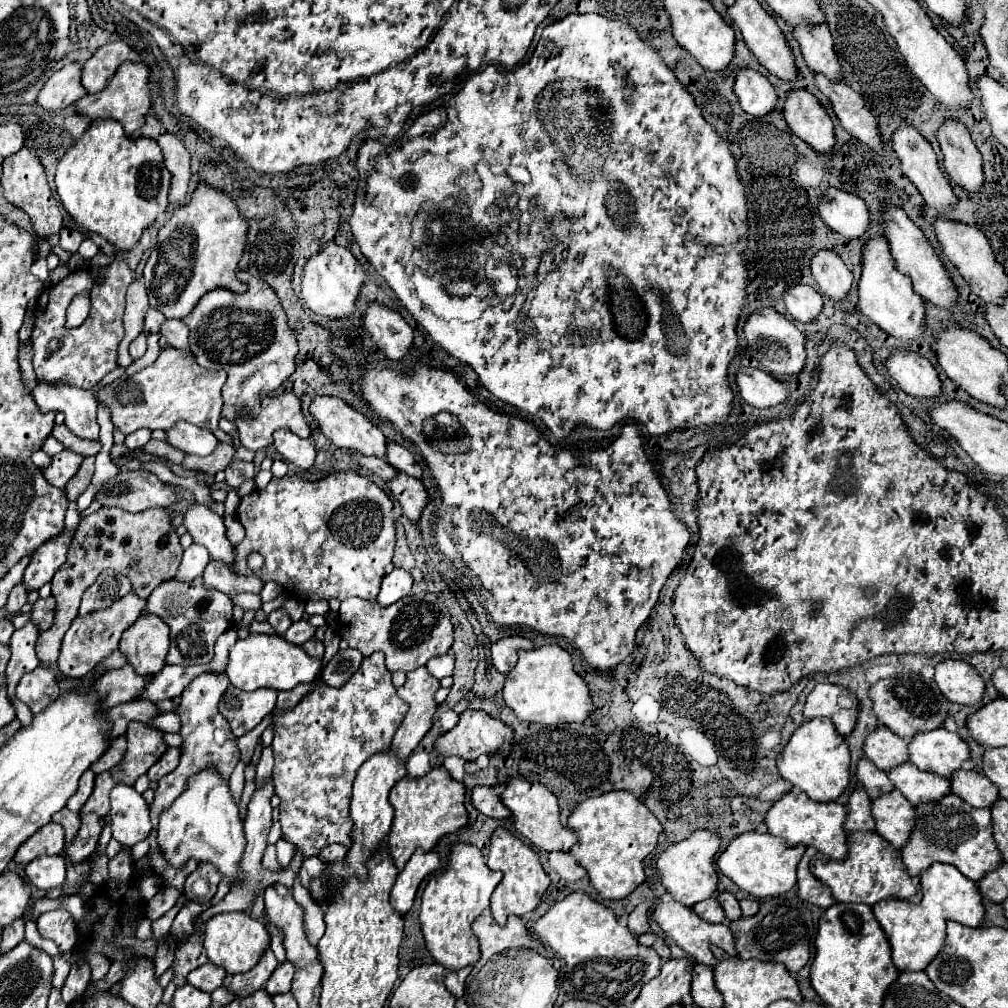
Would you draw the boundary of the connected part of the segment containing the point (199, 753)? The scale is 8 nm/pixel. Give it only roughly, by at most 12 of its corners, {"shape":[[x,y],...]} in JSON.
{"shape":[[201,674],[181,694],[179,766],[159,780],[151,818],[217,768],[229,780],[237,738],[217,710],[225,674]]}

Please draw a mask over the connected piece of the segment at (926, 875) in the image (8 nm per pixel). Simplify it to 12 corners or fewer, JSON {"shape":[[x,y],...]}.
{"shape":[[949,864],[921,874],[919,904],[873,906],[899,972],[945,946],[947,920],[979,928],[977,884]]}

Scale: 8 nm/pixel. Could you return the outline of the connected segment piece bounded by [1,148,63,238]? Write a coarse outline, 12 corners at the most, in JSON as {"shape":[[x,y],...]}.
{"shape":[[21,148],[3,160],[1,186],[37,236],[63,226],[41,160]]}

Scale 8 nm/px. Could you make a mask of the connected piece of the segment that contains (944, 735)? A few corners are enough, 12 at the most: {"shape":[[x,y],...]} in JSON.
{"shape":[[945,728],[909,742],[911,762],[951,778],[971,758],[969,744]]}

